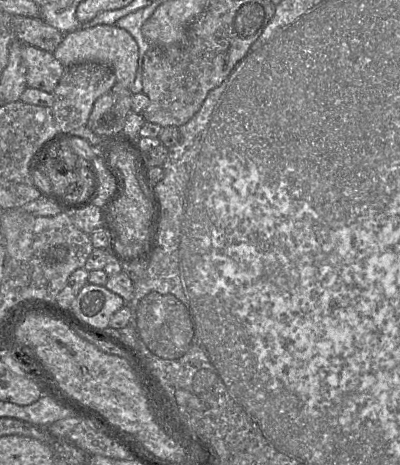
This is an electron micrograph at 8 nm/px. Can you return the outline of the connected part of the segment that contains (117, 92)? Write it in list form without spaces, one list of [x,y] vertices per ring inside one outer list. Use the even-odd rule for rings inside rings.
[[[116,84],[94,103],[87,126],[98,136],[107,136],[123,130],[132,112],[132,92]]]

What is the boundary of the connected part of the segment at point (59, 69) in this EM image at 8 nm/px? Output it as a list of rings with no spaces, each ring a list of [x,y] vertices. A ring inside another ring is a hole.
[[[23,44],[21,55],[27,69],[27,87],[52,93],[65,71],[65,66],[53,53],[32,45]]]

